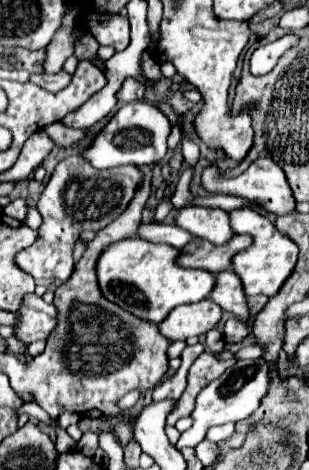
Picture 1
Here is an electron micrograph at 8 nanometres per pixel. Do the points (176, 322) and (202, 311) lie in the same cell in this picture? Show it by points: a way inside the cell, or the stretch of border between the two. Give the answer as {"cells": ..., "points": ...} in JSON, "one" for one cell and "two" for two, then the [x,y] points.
{"cells":"one","points":[[176,320]]}

